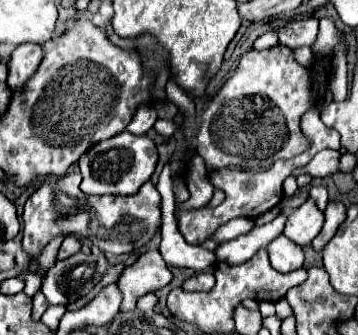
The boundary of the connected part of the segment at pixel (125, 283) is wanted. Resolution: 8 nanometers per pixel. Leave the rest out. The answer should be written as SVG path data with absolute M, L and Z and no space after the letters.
M150 247L146 253L140 255L140 259L132 267L126 267L122 277L118 279L118 287L122 291L122 305L116 317L134 311L136 301L142 295L162 289L164 285L170 283L170 279L172 279L170 269L162 261L160 253L154 247Z

